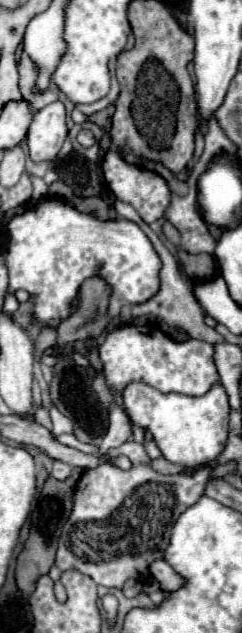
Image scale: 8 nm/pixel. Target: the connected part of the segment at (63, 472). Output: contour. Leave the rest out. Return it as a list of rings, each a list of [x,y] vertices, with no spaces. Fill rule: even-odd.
[[[54,461],[50,473],[52,473],[52,477],[56,477],[56,479],[68,479],[70,471],[72,471],[72,465],[68,465],[68,463],[64,463],[64,461]]]

